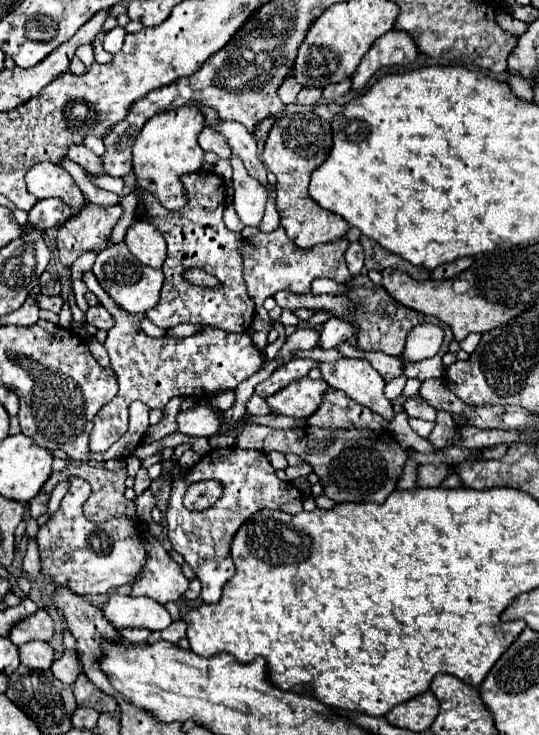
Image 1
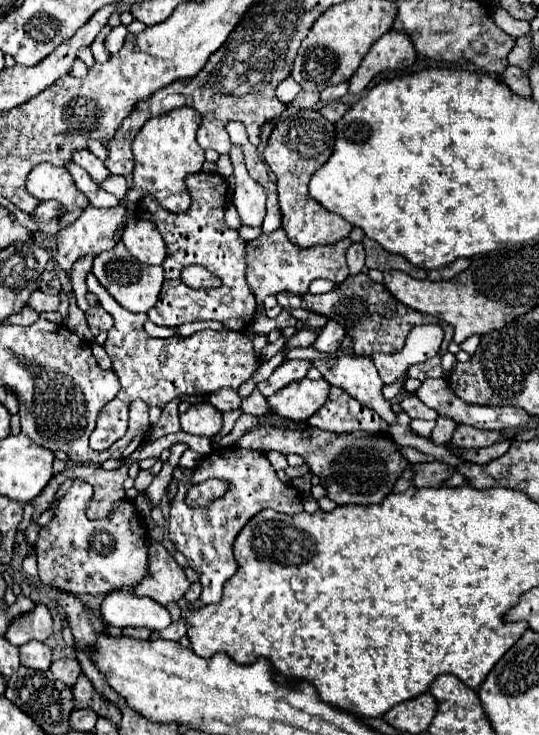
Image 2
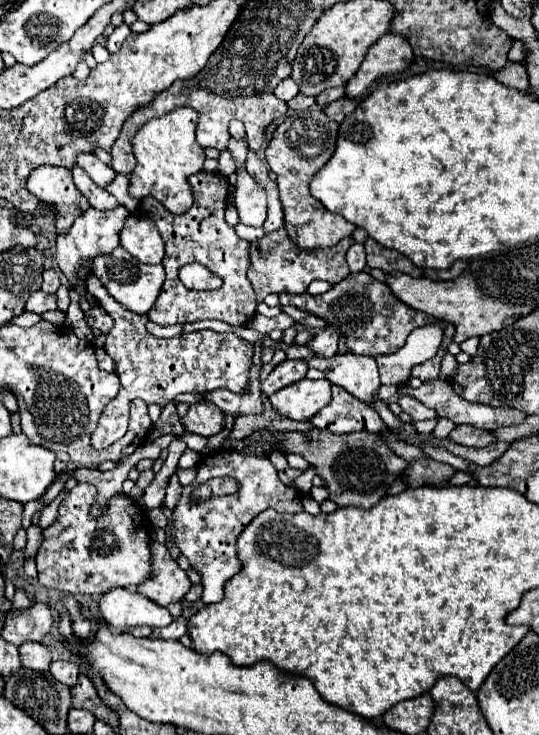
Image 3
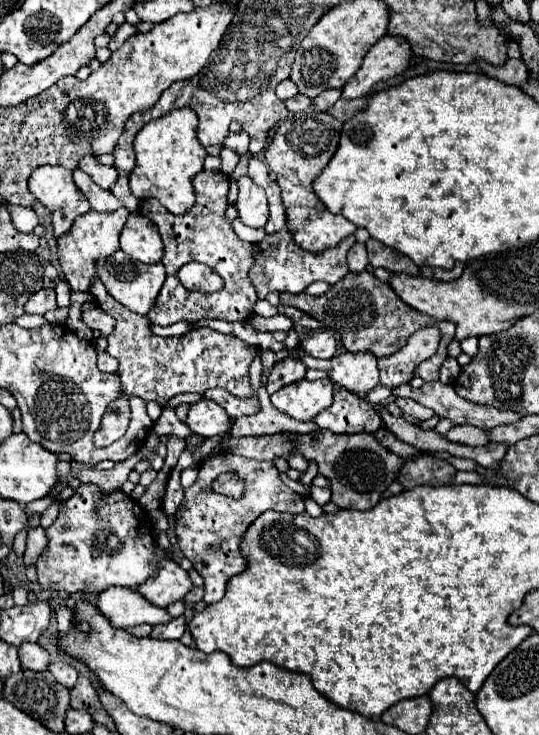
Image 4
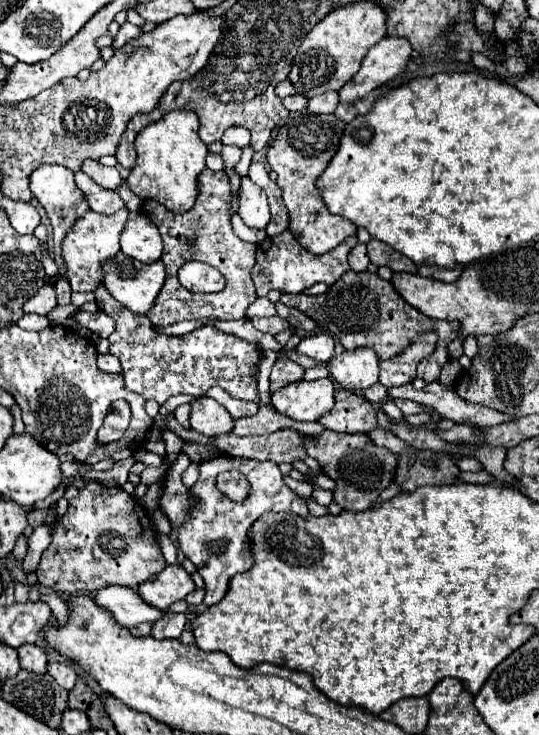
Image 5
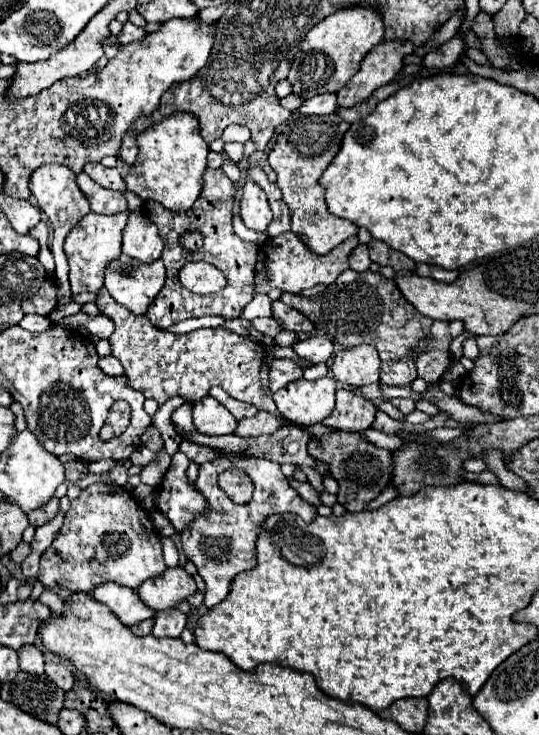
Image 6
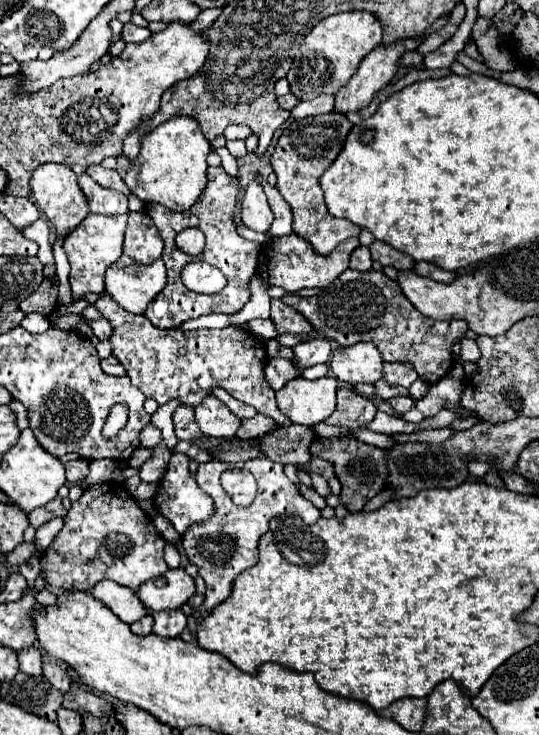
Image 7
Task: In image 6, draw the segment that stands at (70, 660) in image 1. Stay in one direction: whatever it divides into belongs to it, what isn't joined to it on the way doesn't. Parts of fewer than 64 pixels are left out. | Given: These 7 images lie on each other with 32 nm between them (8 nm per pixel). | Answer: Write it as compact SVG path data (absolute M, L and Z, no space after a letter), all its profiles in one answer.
M48 662L46 666L44 666L44 672L46 672L46 676L58 686L58 688L62 688L62 690L70 690L72 688L72 684L74 684L74 676L72 676L72 670L70 668L66 668L66 666L62 666L62 664L52 664L52 662Z

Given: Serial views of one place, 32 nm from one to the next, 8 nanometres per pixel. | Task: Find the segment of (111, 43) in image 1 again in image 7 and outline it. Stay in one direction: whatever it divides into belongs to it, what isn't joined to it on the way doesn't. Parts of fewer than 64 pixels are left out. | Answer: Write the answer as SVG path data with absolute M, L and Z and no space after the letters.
M132 22L126 24L124 30L122 30L122 40L124 40L124 42L144 42L144 40L148 40L150 36L152 36L152 32L150 32L148 28L138 28L138 26L134 26Z

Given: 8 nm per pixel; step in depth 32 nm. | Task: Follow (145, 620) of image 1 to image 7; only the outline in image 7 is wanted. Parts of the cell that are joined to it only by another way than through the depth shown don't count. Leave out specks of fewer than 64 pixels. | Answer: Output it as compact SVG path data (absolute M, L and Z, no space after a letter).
M102 580L102 582L98 582L90 590L90 594L96 600L100 600L104 606L108 606L126 624L132 624L134 620L140 620L140 616L148 614L146 608L144 608L144 604L138 600L138 596L132 590L116 584L114 580Z

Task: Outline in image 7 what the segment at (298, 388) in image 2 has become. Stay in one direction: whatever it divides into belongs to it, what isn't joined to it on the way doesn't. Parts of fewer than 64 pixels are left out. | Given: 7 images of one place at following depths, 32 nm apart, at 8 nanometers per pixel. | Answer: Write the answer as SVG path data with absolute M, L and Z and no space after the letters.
M298 376L276 392L278 408L296 424L316 426L336 408L336 384L336 378L330 376L318 380Z

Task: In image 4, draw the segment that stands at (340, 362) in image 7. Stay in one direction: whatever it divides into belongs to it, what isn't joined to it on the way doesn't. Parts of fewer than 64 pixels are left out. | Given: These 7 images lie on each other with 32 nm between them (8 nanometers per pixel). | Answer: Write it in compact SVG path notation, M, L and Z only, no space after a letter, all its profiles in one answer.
M342 352L332 360L316 360L312 356L296 356L306 368L320 368L328 372L328 378L346 390L366 396L378 384L378 366L372 352Z

